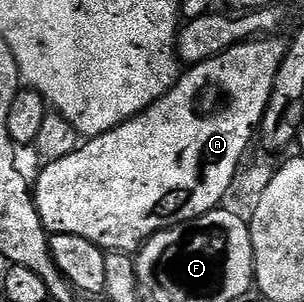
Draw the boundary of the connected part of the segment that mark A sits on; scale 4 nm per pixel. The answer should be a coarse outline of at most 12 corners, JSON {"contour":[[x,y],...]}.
{"contour":[[287,44],[190,65],[33,180],[48,233],[135,254],[224,203]]}

